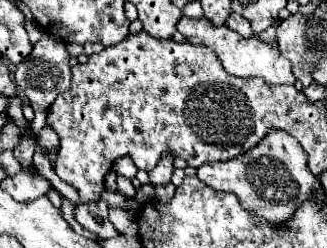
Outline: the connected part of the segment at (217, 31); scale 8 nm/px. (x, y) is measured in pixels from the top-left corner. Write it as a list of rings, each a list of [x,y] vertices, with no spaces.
[[[183,17],[177,25],[177,29],[185,35],[185,39],[193,45],[207,45],[211,47],[217,57],[221,59],[225,71],[229,75],[235,75],[235,77],[243,77],[243,79],[249,79],[249,77],[261,77],[265,79],[265,83],[269,85],[293,85],[295,83],[295,77],[291,73],[291,63],[279,55],[277,49],[273,49],[271,45],[263,43],[259,37],[241,37],[239,33],[231,31],[229,27],[213,27],[209,23],[209,19],[201,17],[201,19],[189,19],[189,17]]]

